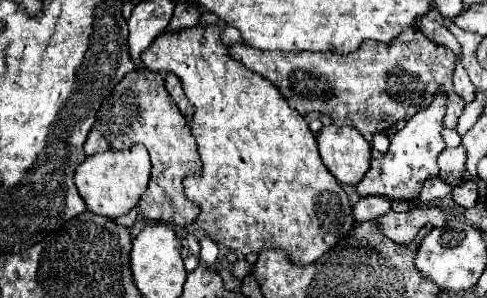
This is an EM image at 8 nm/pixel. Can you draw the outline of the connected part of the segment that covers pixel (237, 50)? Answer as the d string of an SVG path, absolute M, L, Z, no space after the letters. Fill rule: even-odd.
M408 29L392 43L364 41L356 55L336 53L288 53L288 51L262 51L238 43L230 47L230 57L244 63L250 71L272 81L284 95L288 105L300 115L318 113L344 113L344 125L358 127L370 141L376 133L388 131L398 121L408 121L422 107L428 107L434 95L444 87L448 107L444 127L456 127L466 101L456 95L452 75L456 69L456 55L452 49L432 43L422 31Z

